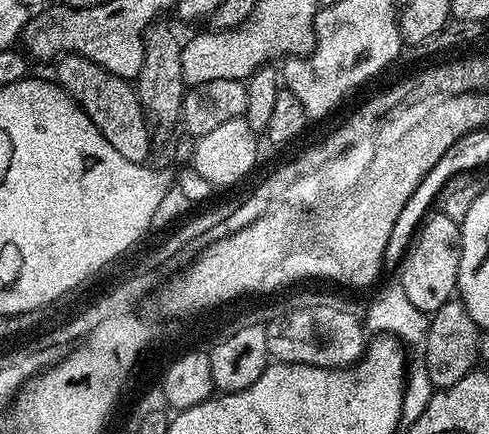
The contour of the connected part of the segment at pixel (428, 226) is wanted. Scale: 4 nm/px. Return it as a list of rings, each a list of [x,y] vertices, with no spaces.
[[[434,212],[422,222],[416,237],[396,270],[396,282],[402,286],[413,307],[427,316],[435,314],[455,297],[462,255],[462,227],[456,220]]]

